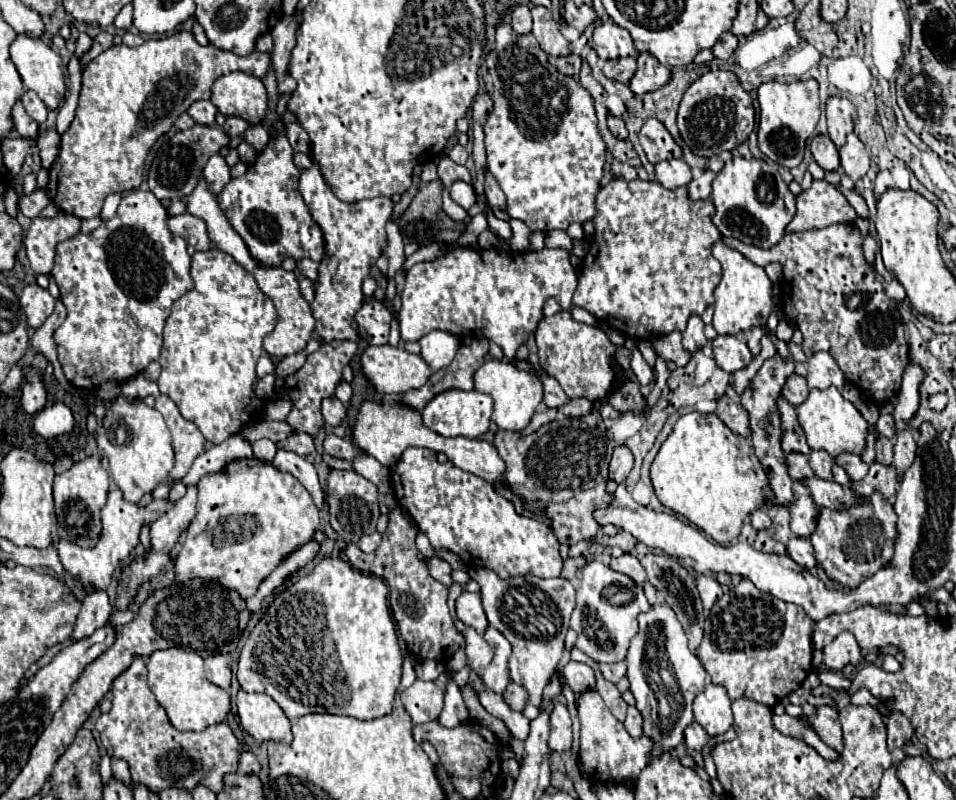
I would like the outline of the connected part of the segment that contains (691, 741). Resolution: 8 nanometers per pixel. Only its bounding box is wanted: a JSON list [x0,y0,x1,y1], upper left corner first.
[684,721,710,751]

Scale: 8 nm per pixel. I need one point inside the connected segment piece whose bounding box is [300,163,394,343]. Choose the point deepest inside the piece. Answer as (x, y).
(354, 237)

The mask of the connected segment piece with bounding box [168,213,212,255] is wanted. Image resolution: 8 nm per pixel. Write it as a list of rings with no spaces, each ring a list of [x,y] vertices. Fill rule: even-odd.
[[[190,213],[170,217],[168,229],[186,241],[190,255],[196,251],[206,251],[212,247],[212,241],[206,235],[206,225],[200,217],[194,217]]]

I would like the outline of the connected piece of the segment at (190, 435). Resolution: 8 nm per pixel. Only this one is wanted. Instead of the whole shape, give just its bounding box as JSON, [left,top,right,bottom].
[156,395,206,481]

